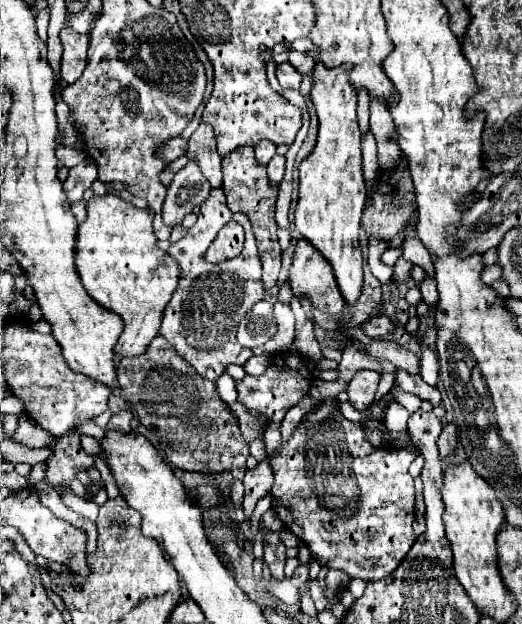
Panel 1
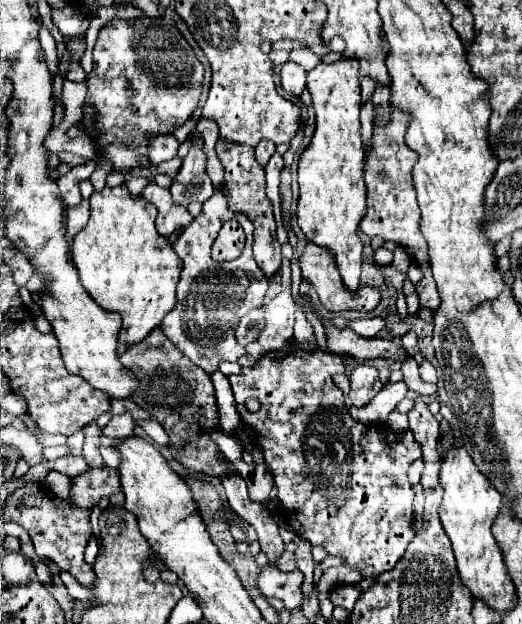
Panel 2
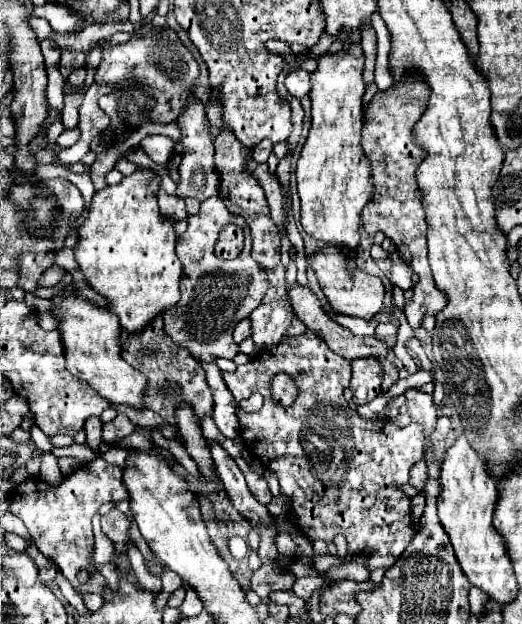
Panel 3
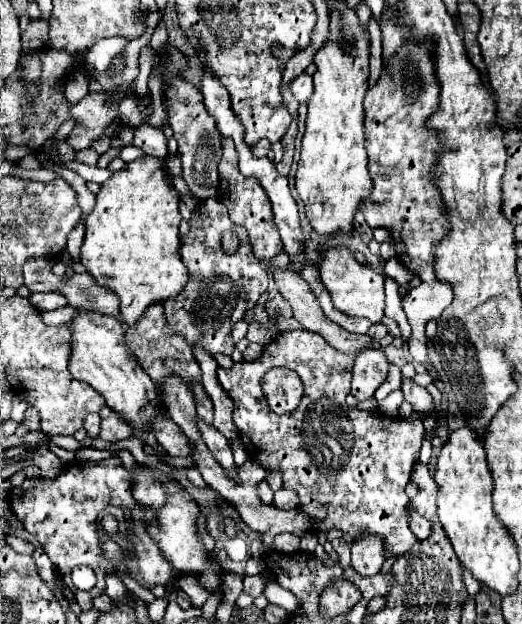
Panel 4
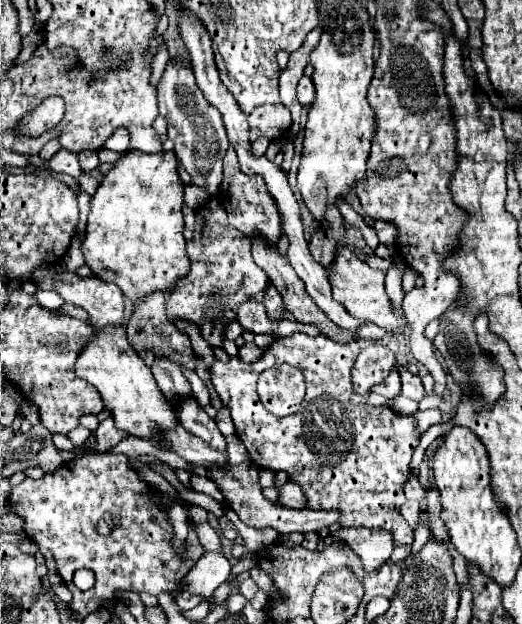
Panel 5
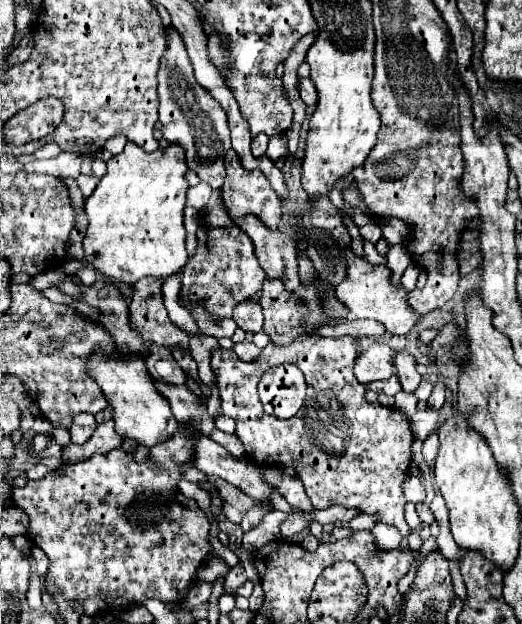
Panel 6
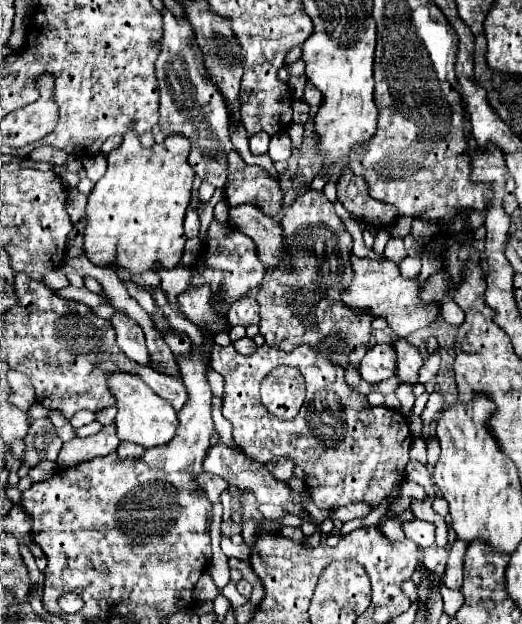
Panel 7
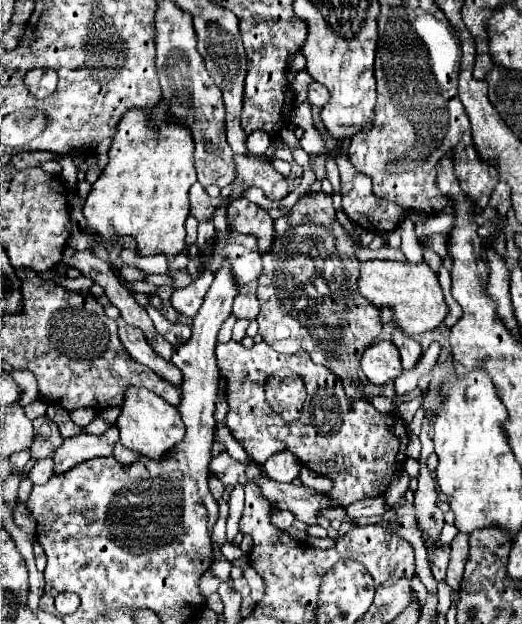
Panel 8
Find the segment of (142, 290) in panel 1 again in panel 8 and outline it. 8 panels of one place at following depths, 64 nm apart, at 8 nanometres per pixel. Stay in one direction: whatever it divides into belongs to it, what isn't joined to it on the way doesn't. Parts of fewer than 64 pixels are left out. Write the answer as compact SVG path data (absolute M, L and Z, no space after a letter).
M160 104L154 108L150 118L142 110L130 110L118 124L118 132L112 138L112 146L108 150L108 164L100 178L92 184L92 190L84 204L84 216L86 216L86 230L90 236L96 238L98 244L114 242L116 238L132 236L136 240L136 250L140 256L152 256L152 254L164 254L168 260L172 260L176 254L180 254L186 246L186 230L184 222L190 214L190 202L188 202L188 190L196 182L196 170L192 162L194 152L194 140L190 136L188 128L180 128L178 124L166 124L164 114L166 108Z

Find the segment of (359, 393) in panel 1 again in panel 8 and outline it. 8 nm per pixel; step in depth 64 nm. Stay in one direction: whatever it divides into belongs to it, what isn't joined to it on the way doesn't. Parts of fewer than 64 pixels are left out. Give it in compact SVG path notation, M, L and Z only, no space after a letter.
M382 340L366 348L362 356L362 370L366 378L376 386L382 386L384 382L394 380L402 372L402 366L398 360L398 348L394 348L394 342Z

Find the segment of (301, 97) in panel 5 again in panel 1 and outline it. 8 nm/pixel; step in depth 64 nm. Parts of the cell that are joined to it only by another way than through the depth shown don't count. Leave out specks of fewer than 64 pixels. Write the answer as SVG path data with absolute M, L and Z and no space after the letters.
M282 62L276 66L276 78L282 88L300 88L302 82L300 72L290 62Z

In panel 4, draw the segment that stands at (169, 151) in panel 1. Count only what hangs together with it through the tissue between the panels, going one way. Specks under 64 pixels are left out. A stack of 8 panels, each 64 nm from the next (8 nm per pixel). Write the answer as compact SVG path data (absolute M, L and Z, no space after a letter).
M138 126L134 128L134 146L142 148L148 156L154 156L158 160L164 160L168 156L168 140L166 136L152 128L152 126Z

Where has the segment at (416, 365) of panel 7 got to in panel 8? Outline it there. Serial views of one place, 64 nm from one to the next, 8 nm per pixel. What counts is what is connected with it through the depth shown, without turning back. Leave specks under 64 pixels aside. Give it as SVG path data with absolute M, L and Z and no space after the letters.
M394 330L394 336L392 336L392 342L396 344L396 348L400 350L400 360L402 360L402 368L404 370L412 370L420 356L422 356L422 348L416 340L408 338L408 336L402 336L402 332Z

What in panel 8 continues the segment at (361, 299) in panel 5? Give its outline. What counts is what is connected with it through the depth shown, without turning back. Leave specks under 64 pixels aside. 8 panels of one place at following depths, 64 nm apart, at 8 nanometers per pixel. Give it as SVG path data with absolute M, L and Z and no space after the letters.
M368 260L360 262L358 292L378 310L390 308L394 324L408 336L430 332L442 324L448 308L444 304L438 276L426 262L390 262L390 260Z

